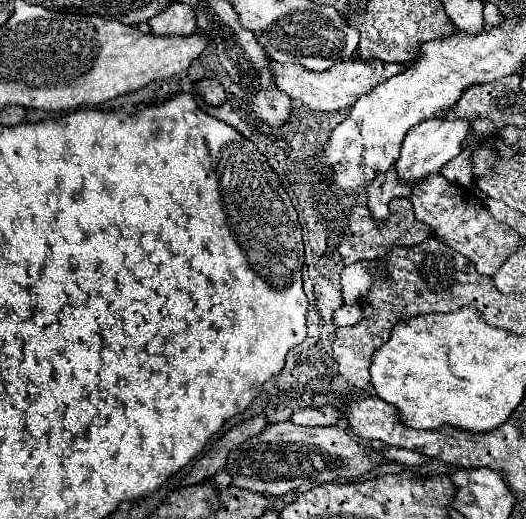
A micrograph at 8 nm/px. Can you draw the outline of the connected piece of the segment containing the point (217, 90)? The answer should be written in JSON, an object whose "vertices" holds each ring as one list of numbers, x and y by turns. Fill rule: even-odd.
{"vertices":[[200,79,200,81,196,81,194,83,194,91,198,95,202,95,204,101,208,105,212,105,212,107,218,107,218,105,222,105,226,101,226,93,224,93,222,85,218,81,214,81,214,79]]}

